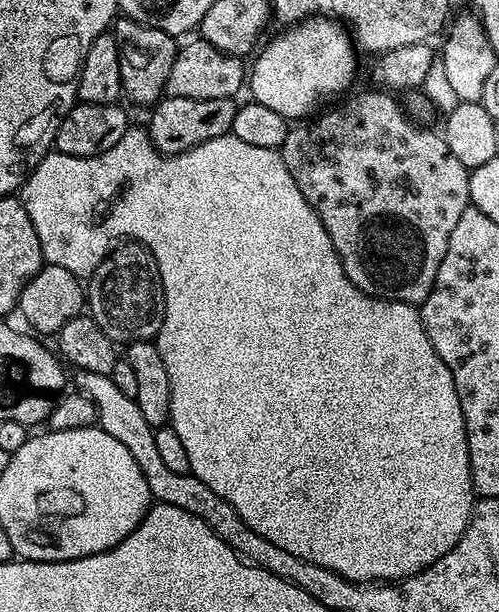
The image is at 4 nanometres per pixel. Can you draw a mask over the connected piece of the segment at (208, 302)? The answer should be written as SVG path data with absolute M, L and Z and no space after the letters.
M131 127L123 135L123 139L119 139L119 143L115 143L115 147L103 151L103 155L76 157L56 151L46 153L34 164L24 185L19 190L19 196L31 219L31 227L35 227L35 235L39 235L44 264L64 267L65 270L74 273L76 277L85 279L104 263L114 246L126 239L144 245L155 259L157 270L161 276L161 286L165 292L165 318L163 319L163 327L156 335L155 343L159 347L159 355L163 355L163 367L167 367L167 379L171 379L169 425L175 431L175 435L179 435L179 440L187 451L189 473L198 477L207 487L211 487L211 491L215 491L215 495L227 499L227 503L231 503L231 507L235 507L239 519L243 519L243 523L247 523L247 527L251 527L251 531L255 531L255 535L263 535L263 539L267 539L267 543L275 543L275 547L283 547L283 551L291 551L291 555L295 555L299 559L310 561L319 567L327 567L331 571L343 575L349 581L362 583L400 583L406 577L422 573L427 567L431 567L436 561L443 559L443 555L447 555L447 551L451 551L457 546L467 527L469 516L473 514L475 490L469 466L469 444L467 443L467 431L463 419L463 407L459 407L459 395L455 391L453 373L447 367L447 363L443 363L443 359L439 359L435 347L431 347L431 339L427 339L427 331L421 322L418 306L408 305L402 301L384 301L381 297L372 297L359 287L355 287L355 283L351 283L351 279L347 279L343 263L331 243L331 235L327 235L319 215L310 207L307 199L303 199L299 187L295 187L295 179L291 179L291 171L287 171L287 163L281 161L280 152L244 145L241 140L226 135L219 139L199 143L182 153L166 155L153 146L149 134L144 128Z

